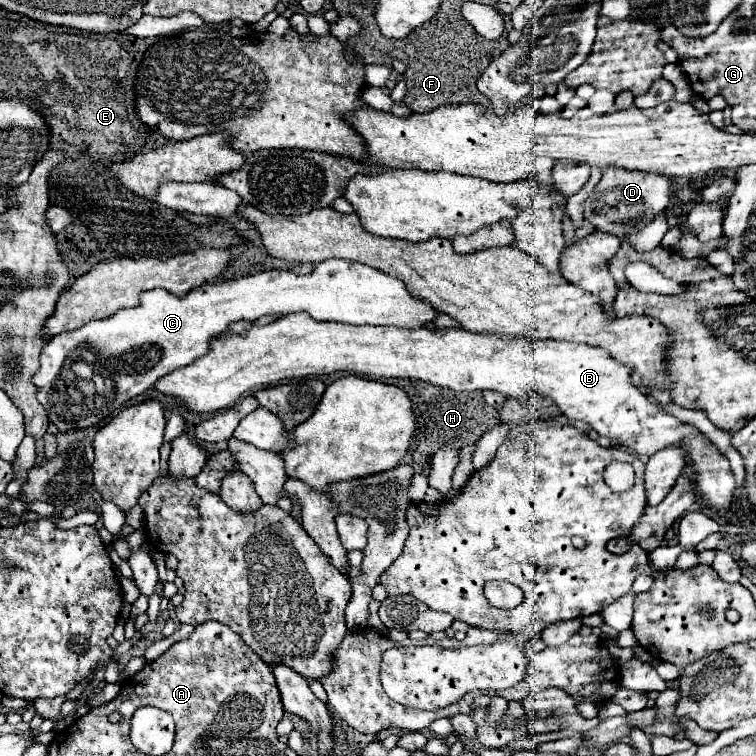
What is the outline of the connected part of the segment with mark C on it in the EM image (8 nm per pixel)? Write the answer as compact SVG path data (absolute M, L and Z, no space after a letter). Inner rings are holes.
M325 260L315 266L307 276L299 276L291 270L269 270L255 276L245 276L231 282L203 284L187 292L185 296L173 296L165 288L147 290L141 294L143 302L131 308L121 308L109 318L93 320L75 332L65 332L49 340L39 356L39 370L31 378L37 388L37 400L43 404L49 422L53 422L59 432L85 430L105 418L113 416L125 402L147 392L161 376L173 372L175 368L187 366L209 348L209 340L221 332L229 330L229 324L235 320L255 322L265 314L293 314L307 312L315 320L337 320L345 324L373 324L373 326L399 326L399 328L421 328L427 322L433 322L441 312L435 310L429 302L415 298L407 286L371 266L363 266L351 260ZM113 368L113 386L105 386Z

